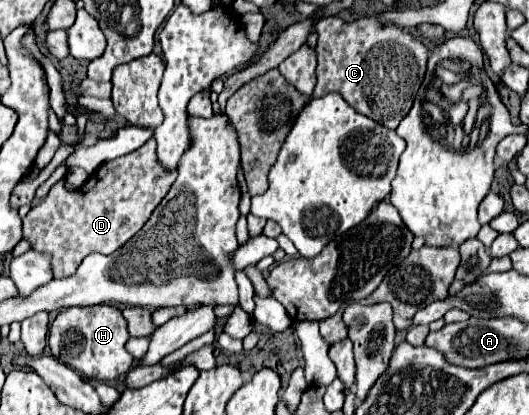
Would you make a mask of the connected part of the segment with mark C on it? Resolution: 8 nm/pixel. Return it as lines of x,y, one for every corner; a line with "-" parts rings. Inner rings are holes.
325,16
315,24
315,30
319,34
319,64
313,98
337,90
351,108
395,130
413,106
425,76
429,50
399,26
383,24
377,18
345,22
339,16

